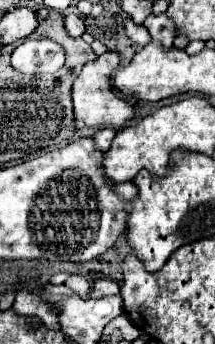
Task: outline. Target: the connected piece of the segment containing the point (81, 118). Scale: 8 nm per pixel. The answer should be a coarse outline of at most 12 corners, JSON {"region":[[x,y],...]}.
{"region":[[115,51],[87,63],[73,83],[75,121],[123,127],[135,117],[111,87]]}

